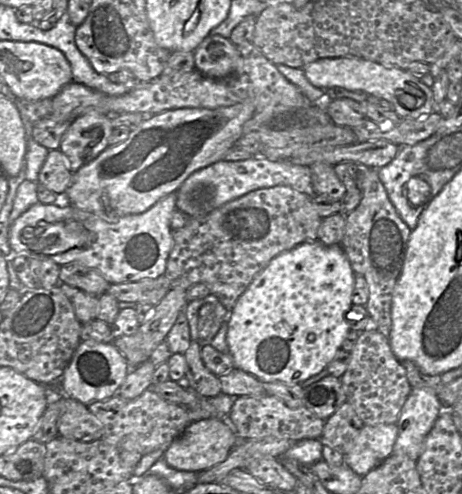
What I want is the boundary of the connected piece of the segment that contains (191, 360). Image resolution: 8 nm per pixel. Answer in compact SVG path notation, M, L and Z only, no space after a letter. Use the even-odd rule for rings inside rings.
M191 340L188 349L183 353L186 358L184 377L178 381L182 386L189 386L205 397L215 397L221 393L218 376L212 373L201 359L201 346Z

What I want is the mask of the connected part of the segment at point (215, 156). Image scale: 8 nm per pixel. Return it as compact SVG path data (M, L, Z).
M247 97L234 105L216 109L179 108L147 115L137 128L131 130L126 140L108 146L94 160L72 173L63 201L108 223L117 222L126 215L141 214L166 195L176 192L193 172L220 161L242 136L244 123L254 113L254 101Z

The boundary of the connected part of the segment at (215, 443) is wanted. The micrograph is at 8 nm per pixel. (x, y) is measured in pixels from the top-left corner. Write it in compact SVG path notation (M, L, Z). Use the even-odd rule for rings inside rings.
M208 418L191 422L165 450L162 458L172 468L199 472L224 461L236 446L236 435L221 419Z

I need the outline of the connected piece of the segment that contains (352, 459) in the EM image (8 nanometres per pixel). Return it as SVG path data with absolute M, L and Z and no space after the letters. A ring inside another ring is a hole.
M396 423L364 424L354 440L351 450L343 455L343 462L356 474L364 477L392 454L397 435Z

